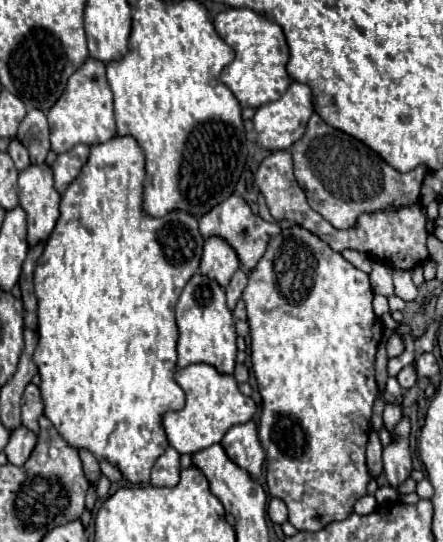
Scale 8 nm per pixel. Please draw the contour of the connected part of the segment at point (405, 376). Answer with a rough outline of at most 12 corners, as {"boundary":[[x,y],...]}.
{"boundary":[[412,365],[396,375],[402,389],[414,387],[416,371]]}

